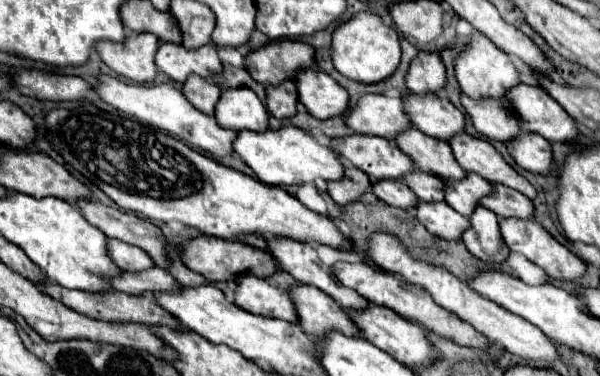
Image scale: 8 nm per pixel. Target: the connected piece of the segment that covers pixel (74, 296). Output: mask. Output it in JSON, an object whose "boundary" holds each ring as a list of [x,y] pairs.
{"boundary":[[[42,279],[40,283],[38,283],[38,287],[44,291],[44,293],[48,293],[52,299],[58,299],[58,301],[62,301],[64,305],[68,305],[70,309],[74,309],[74,311],[78,311],[78,313],[82,313],[82,315],[92,315],[94,319],[102,319],[102,321],[132,321],[132,323],[142,323],[142,325],[166,325],[166,327],[170,327],[170,329],[178,329],[180,325],[178,325],[178,321],[172,317],[172,315],[168,315],[168,311],[164,311],[156,301],[154,301],[154,297],[152,295],[138,295],[138,297],[134,297],[134,295],[124,295],[124,293],[118,293],[116,289],[104,289],[104,291],[100,291],[100,293],[86,293],[86,291],[70,291],[70,289],[66,289],[66,287],[58,287],[56,283],[52,283],[50,279]]]}

